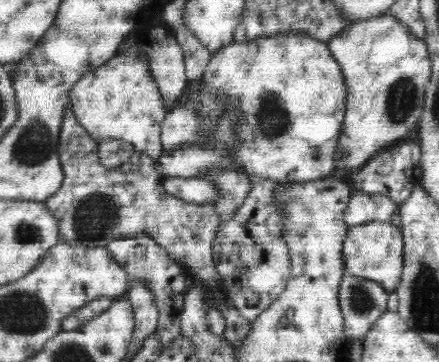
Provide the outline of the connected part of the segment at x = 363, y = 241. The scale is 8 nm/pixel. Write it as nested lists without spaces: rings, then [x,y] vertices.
[[[372,221],[356,227],[349,227],[343,245],[343,259],[345,260],[344,271],[348,270],[356,277],[381,282],[387,291],[394,291],[400,284],[403,274],[403,232],[391,221]]]

